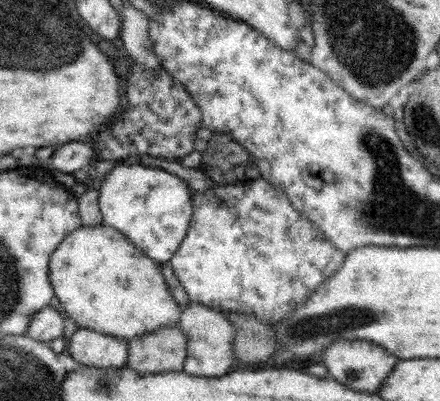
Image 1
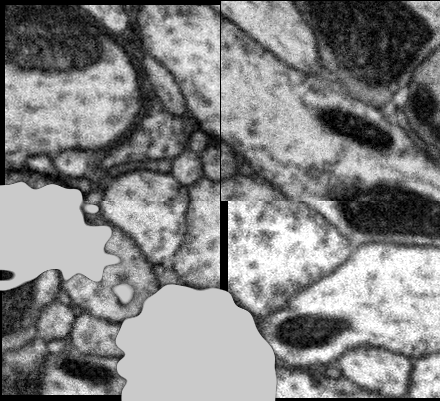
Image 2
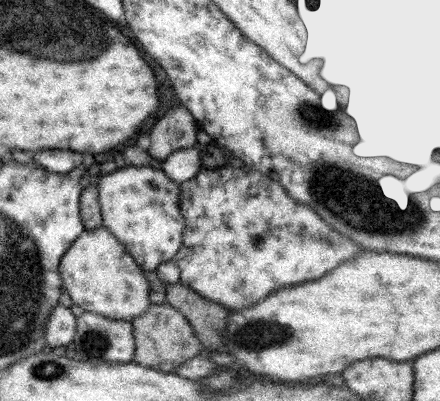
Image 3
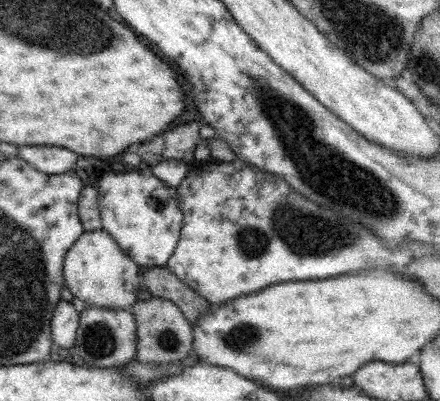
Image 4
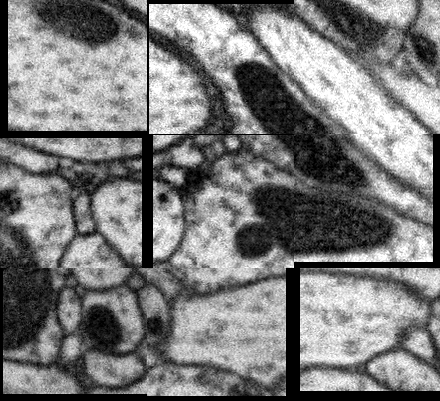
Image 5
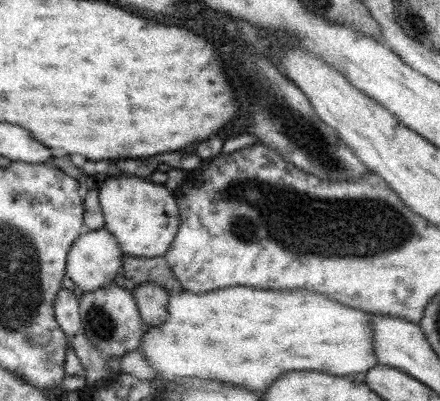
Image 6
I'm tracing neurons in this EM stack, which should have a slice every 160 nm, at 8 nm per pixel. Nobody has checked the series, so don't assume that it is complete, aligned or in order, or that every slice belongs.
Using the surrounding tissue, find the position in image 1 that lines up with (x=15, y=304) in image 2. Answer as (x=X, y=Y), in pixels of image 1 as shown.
(x=14, y=310)

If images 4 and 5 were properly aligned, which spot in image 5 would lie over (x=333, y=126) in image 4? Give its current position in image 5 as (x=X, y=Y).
(x=333, y=125)

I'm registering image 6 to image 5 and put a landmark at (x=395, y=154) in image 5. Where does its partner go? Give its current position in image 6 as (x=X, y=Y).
(x=402, y=160)

